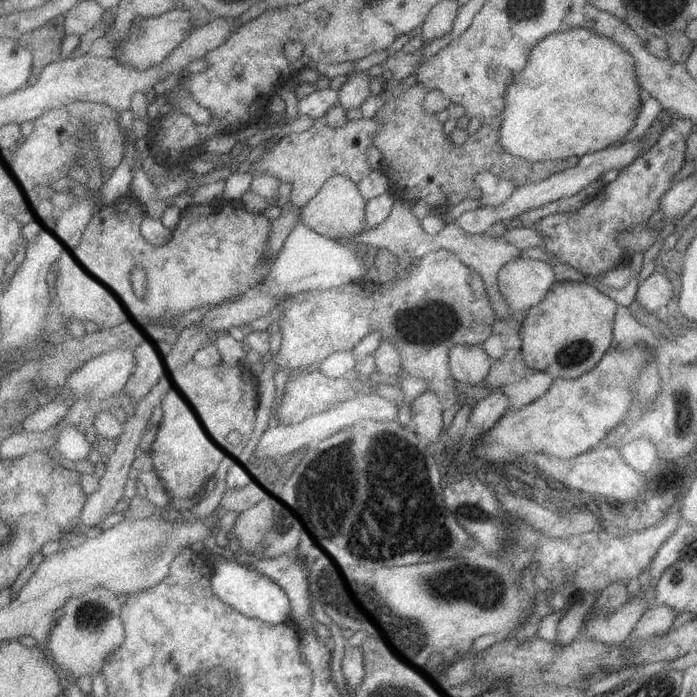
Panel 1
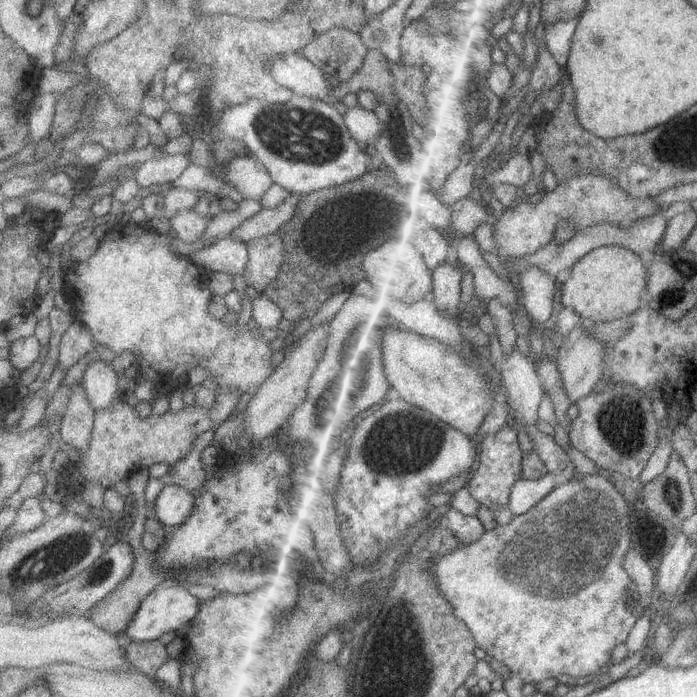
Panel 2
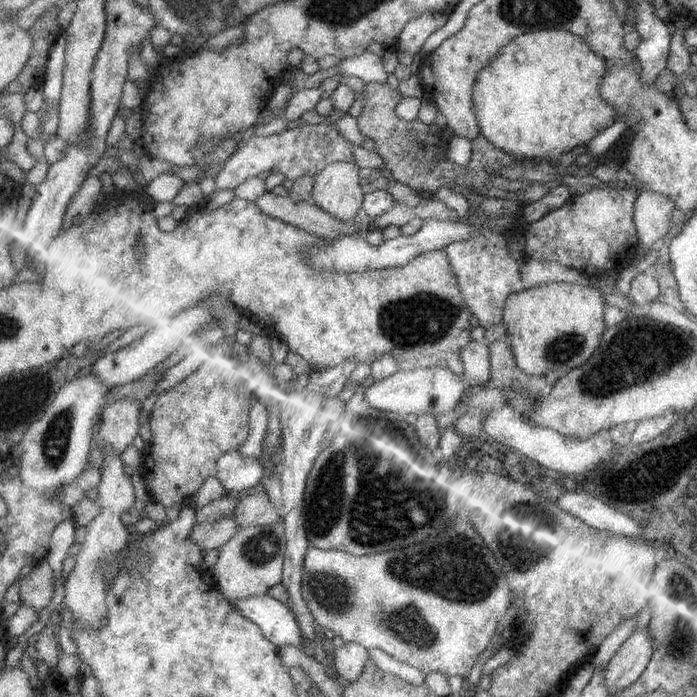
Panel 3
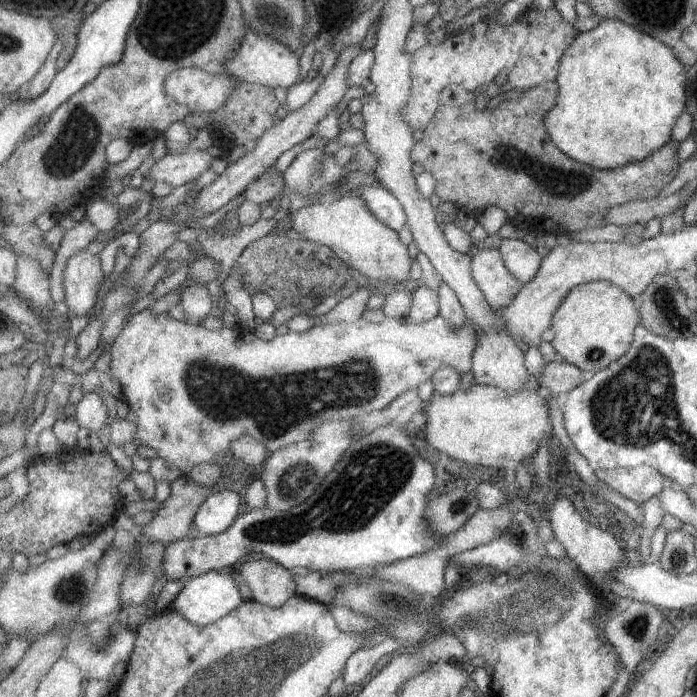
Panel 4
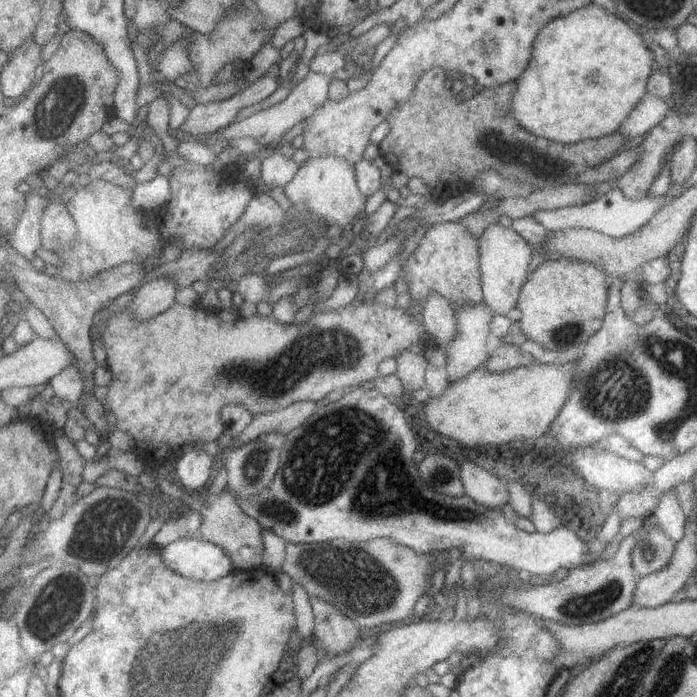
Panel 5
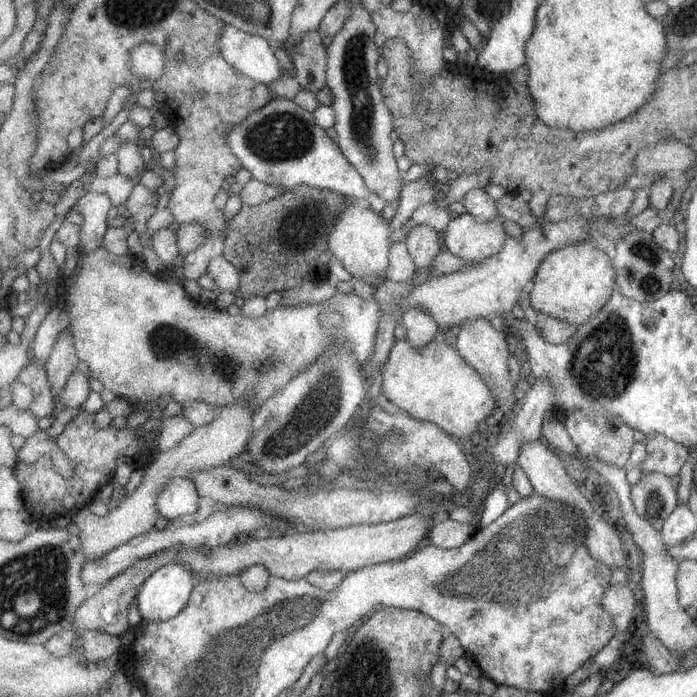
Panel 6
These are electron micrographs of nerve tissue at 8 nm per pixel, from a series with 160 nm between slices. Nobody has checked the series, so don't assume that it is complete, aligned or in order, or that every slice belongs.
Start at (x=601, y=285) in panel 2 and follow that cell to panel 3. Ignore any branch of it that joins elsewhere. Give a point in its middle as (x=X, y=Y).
(x=554, y=328)

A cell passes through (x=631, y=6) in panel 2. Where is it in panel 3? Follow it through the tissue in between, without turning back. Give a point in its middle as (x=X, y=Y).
(x=540, y=98)

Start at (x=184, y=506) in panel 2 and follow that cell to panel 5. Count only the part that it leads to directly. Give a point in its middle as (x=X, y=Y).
(x=194, y=469)

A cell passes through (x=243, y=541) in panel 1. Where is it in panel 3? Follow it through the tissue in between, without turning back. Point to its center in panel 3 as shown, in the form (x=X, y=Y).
(x=256, y=509)

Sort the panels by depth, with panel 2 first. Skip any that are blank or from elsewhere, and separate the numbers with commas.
2, 6, 4, 5, 1, 3

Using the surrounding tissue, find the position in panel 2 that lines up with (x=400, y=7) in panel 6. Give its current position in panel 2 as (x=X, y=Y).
(x=425, y=11)

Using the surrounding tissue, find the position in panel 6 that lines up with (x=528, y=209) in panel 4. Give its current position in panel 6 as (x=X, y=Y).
(x=489, y=171)

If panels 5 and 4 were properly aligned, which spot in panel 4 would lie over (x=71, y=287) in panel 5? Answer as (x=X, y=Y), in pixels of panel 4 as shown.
(x=91, y=325)

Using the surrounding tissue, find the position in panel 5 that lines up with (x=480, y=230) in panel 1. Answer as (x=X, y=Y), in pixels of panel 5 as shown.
(x=466, y=204)

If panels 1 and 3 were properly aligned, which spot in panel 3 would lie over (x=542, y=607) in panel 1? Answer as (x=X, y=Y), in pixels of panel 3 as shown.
(x=551, y=605)

